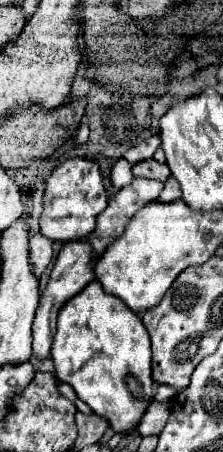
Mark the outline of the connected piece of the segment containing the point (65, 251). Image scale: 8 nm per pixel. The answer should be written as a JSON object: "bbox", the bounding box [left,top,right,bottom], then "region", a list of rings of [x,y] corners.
{"bbox":[33,241,95,359],"region":[[[69,241],[63,245],[55,267],[51,271],[51,281],[45,289],[45,293],[41,295],[39,301],[39,309],[33,321],[33,353],[39,359],[49,357],[49,349],[51,349],[51,341],[55,335],[55,323],[57,323],[57,313],[63,307],[65,301],[69,301],[73,295],[77,295],[87,283],[91,283],[95,279],[93,273],[93,247],[89,241]]]}

